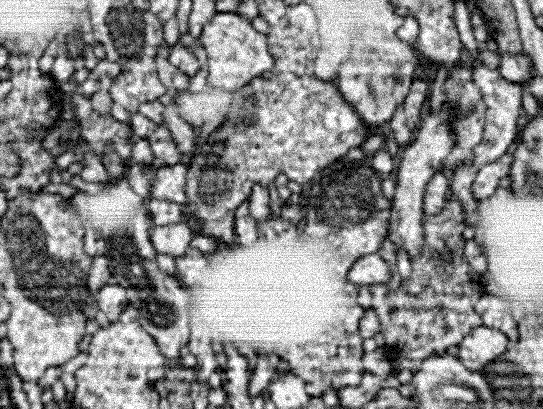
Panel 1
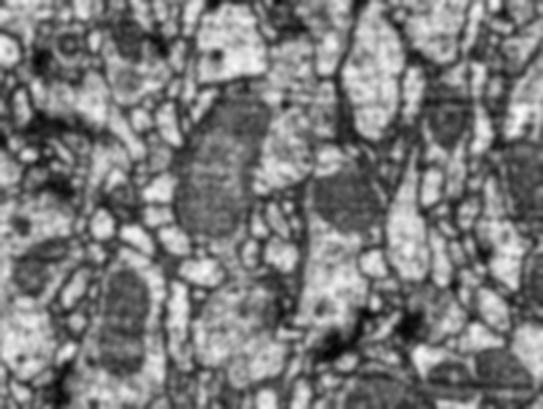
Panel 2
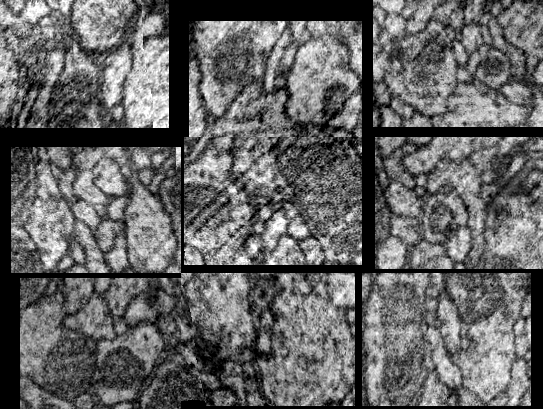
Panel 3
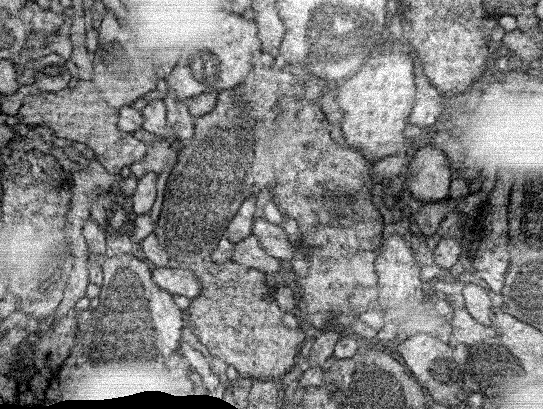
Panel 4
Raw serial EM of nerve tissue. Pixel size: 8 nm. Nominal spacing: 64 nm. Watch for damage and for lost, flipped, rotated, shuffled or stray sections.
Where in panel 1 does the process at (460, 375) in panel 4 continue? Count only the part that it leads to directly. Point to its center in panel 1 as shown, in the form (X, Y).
(443, 382)

